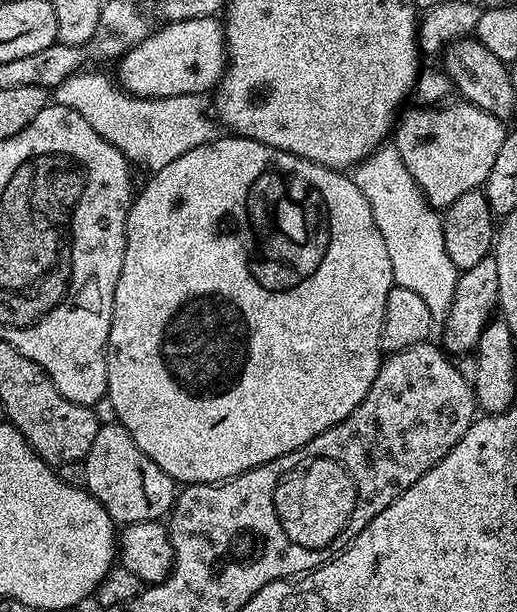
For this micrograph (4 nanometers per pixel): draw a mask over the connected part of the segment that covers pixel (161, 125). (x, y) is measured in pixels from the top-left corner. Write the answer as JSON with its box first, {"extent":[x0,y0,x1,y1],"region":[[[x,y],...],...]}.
{"extent":[55,76,218,173],"region":[[[108,76],[101,78],[100,92],[64,91],[55,93],[55,103],[70,106],[70,110],[78,110],[78,114],[82,114],[82,118],[86,118],[86,122],[90,122],[90,126],[94,126],[94,130],[106,138],[106,142],[123,152],[129,161],[140,162],[142,167],[148,168],[149,173],[162,170],[162,166],[170,166],[170,162],[174,162],[174,158],[182,158],[186,150],[209,144],[218,136],[217,121],[210,115],[204,96],[171,96],[147,100],[145,96],[131,96],[113,77],[111,80]]]}

